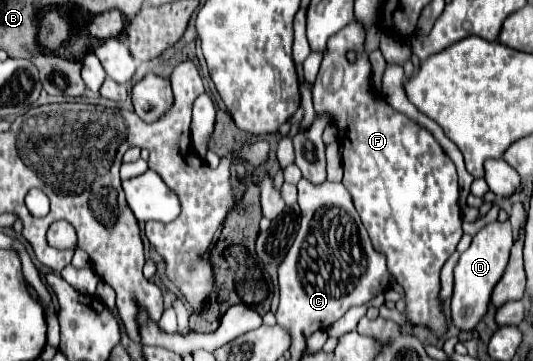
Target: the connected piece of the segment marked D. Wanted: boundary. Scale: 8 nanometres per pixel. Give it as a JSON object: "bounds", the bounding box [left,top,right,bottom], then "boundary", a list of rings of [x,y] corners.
{"bounds":[452,222,512,330],"boundary":[[[490,222],[482,226],[472,238],[470,248],[460,254],[460,260],[454,268],[454,296],[452,296],[452,322],[460,330],[472,330],[488,310],[490,294],[496,282],[502,278],[508,264],[508,254],[512,248],[512,228],[510,222]]]}

